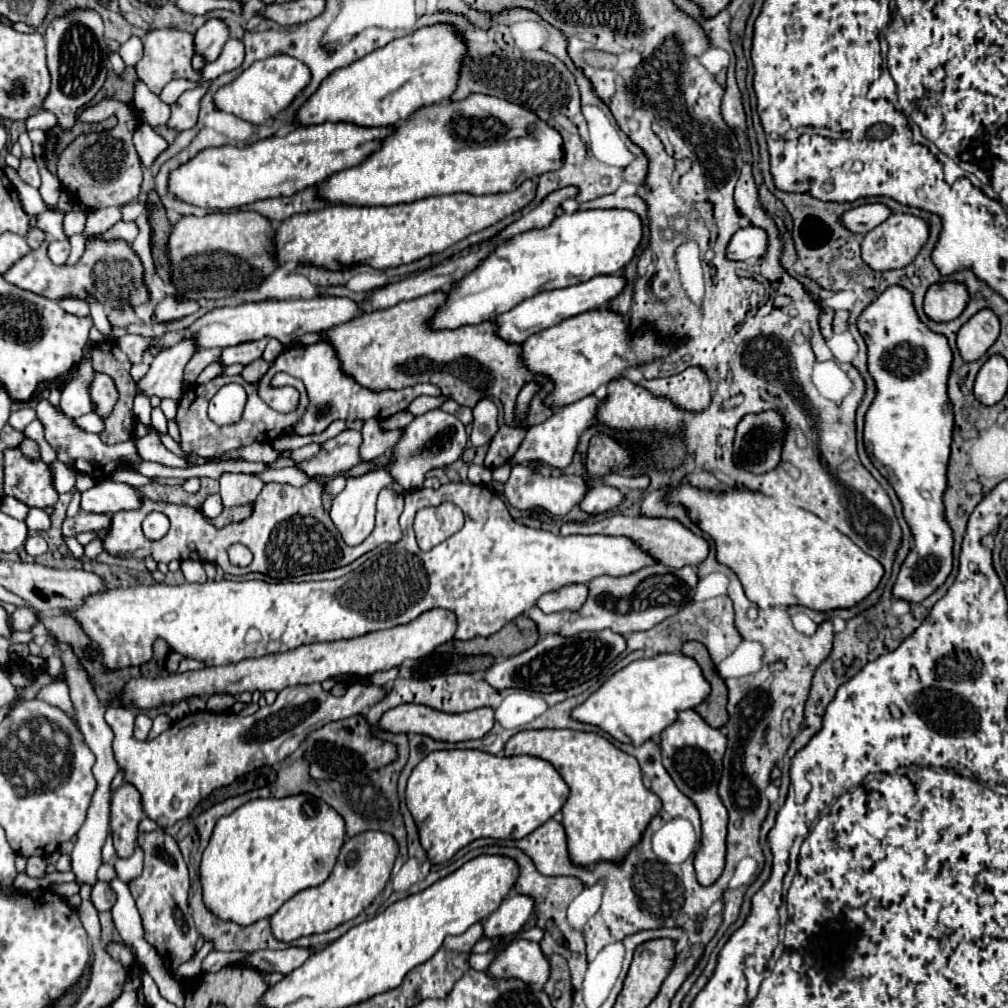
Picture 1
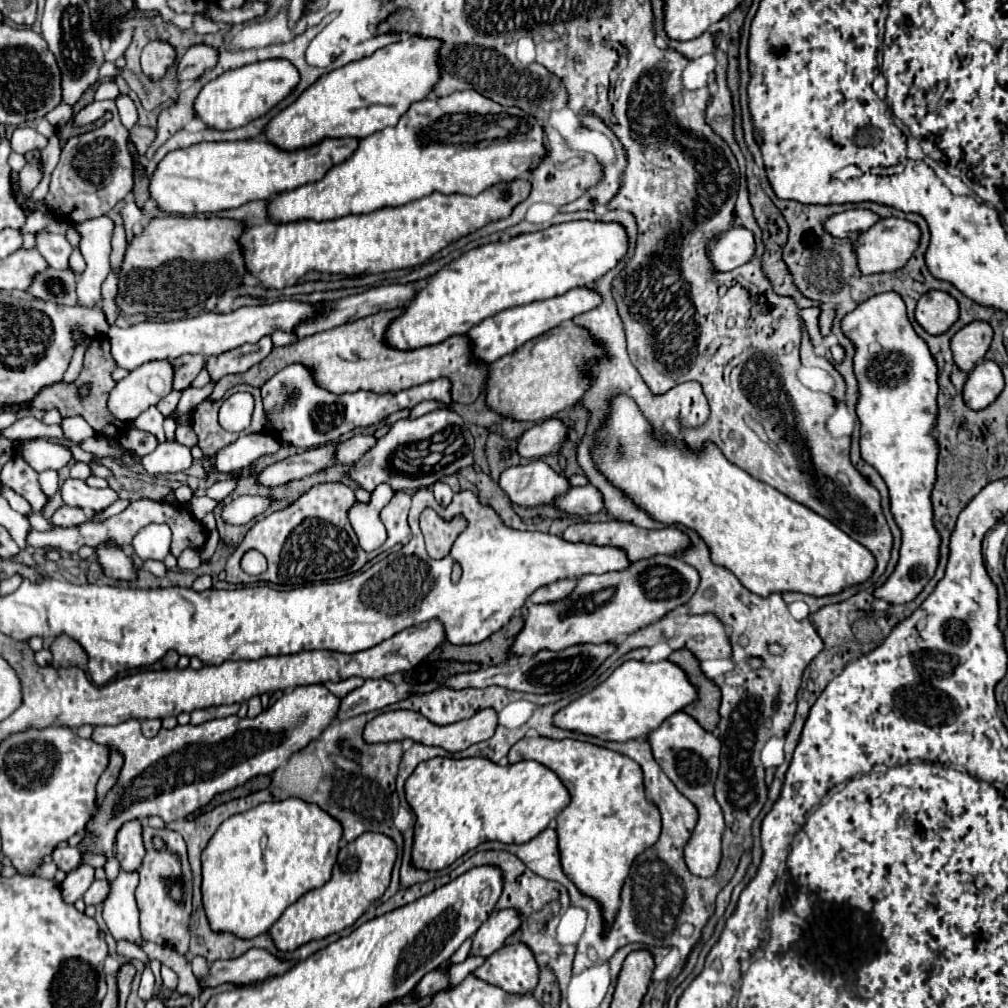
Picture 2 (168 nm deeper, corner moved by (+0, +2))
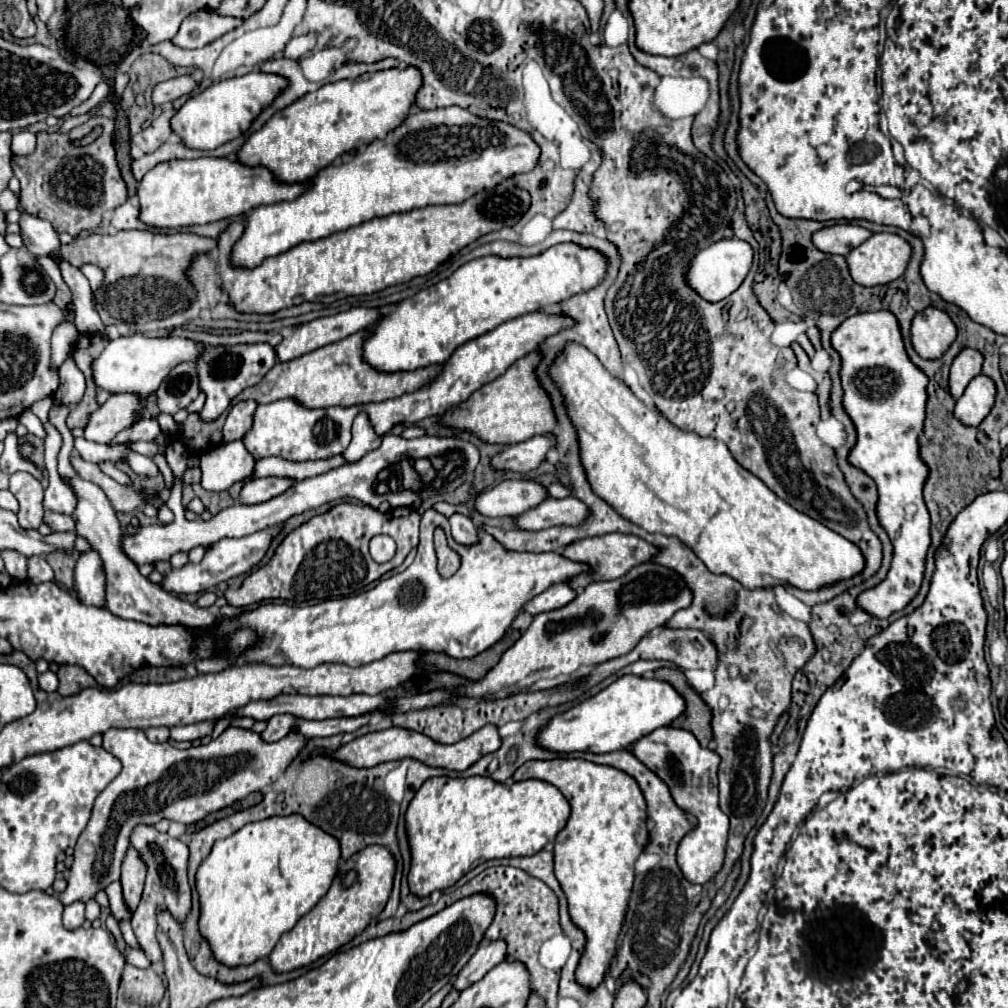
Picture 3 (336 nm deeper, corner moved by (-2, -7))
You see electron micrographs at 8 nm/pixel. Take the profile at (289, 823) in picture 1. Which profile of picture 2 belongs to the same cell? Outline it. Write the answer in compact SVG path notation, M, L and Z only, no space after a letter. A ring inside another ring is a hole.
M297 797L261 803L245 813L233 815L223 821L201 853L203 907L211 929L217 933L233 933L241 939L253 939L261 933L267 933L291 903L331 879L331 869L337 861L341 835L343 829L339 821L335 821L317 805L305 803Z

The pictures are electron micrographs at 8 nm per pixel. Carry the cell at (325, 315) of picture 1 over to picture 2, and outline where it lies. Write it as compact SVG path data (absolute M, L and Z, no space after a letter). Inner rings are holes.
M277 301L273 305L261 307L241 307L231 313L203 313L191 319L179 321L161 321L161 323L137 323L127 329L119 329L115 325L109 327L109 343L111 343L111 357L117 367L127 371L135 371L143 363L161 361L161 359L177 359L185 353L199 353L203 357L219 355L229 349L241 347L243 343L257 343L261 337L271 335L275 329L293 331L301 321L313 317L317 313L315 305L299 303L299 301Z

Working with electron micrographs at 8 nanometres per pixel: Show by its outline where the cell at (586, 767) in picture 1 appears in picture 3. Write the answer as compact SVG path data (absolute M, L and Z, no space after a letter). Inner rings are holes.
M583 758L527 762L515 770L513 780L527 778L553 784L571 804L571 816L555 840L555 876L567 896L573 922L587 934L587 946L575 974L577 982L595 988L615 956L633 888L635 862L649 844L647 804L633 776Z

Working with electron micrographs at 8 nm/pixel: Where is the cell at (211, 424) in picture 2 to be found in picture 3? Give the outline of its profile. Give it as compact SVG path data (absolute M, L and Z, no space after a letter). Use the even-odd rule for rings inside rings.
M241 400L231 408L223 426L223 442L241 440L251 430L255 408L257 408L255 400Z

